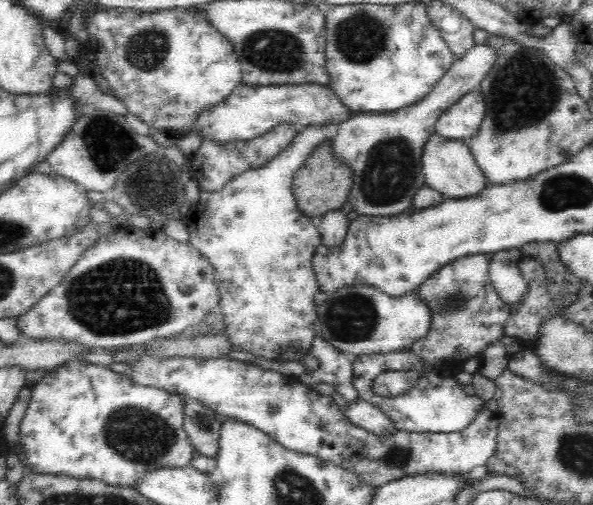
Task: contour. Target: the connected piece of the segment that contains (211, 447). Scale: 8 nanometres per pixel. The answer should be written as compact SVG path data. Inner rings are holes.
M185 398L184 428L190 442L201 456L216 458L220 448L221 419L213 408L199 400Z

